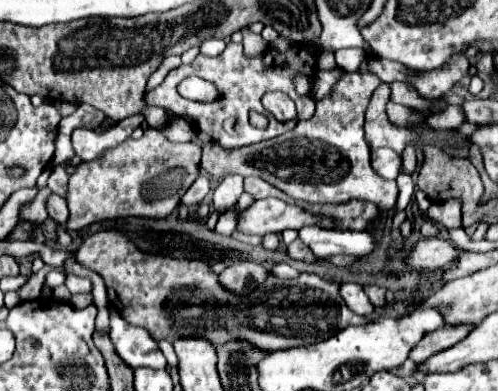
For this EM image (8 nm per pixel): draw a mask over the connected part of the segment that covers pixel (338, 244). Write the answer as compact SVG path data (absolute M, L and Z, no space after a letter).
M305 226L299 230L299 238L313 250L315 256L351 254L357 260L373 254L377 240L369 230L363 232L339 232L323 230L317 226Z

